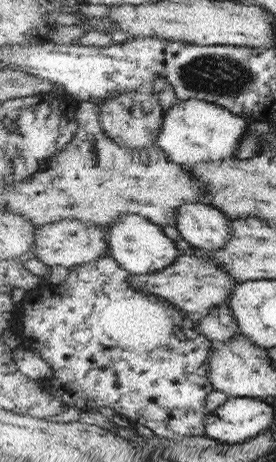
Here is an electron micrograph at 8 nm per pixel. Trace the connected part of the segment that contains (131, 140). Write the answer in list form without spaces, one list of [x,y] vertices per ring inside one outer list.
[[[129,91],[100,101],[101,122],[113,143],[134,149],[155,146],[159,141],[166,110],[163,110],[157,95],[149,91]]]

